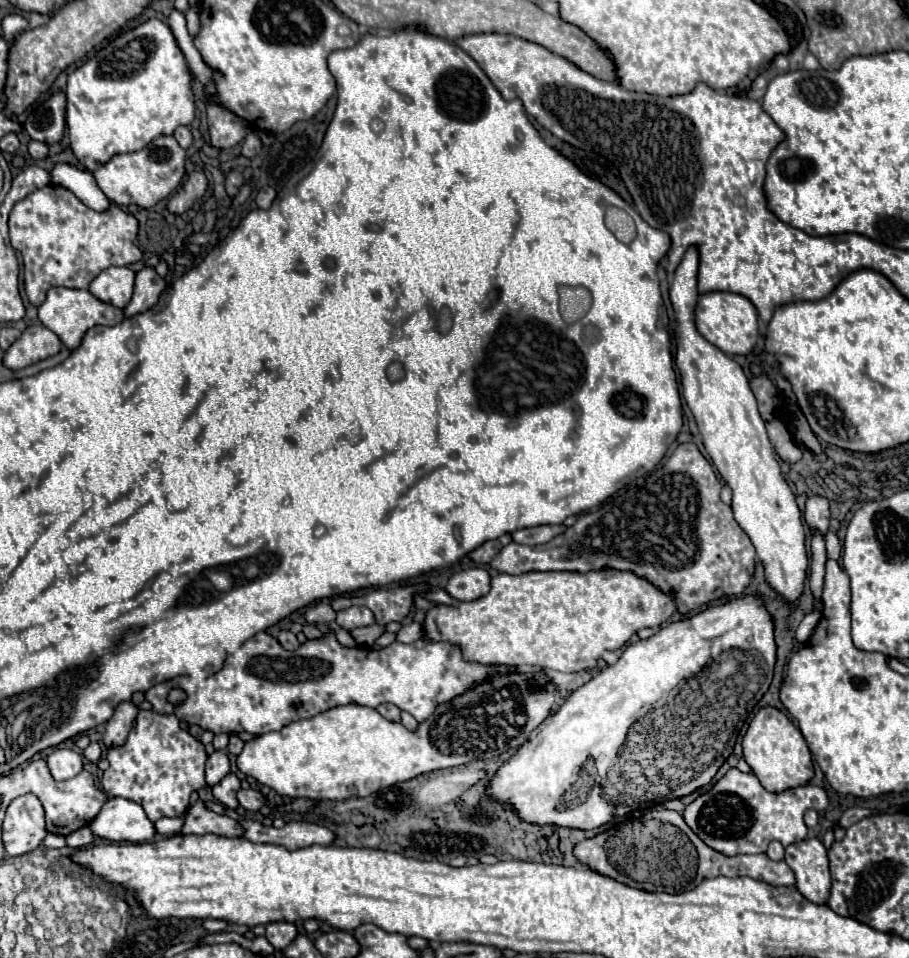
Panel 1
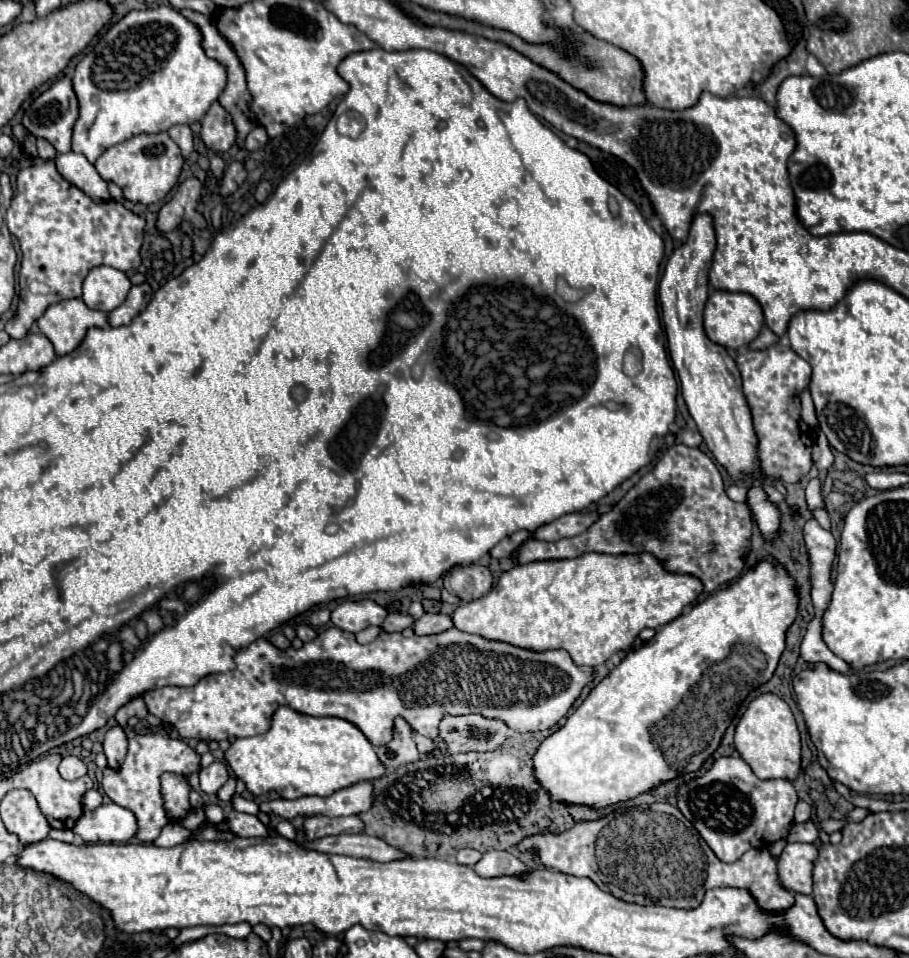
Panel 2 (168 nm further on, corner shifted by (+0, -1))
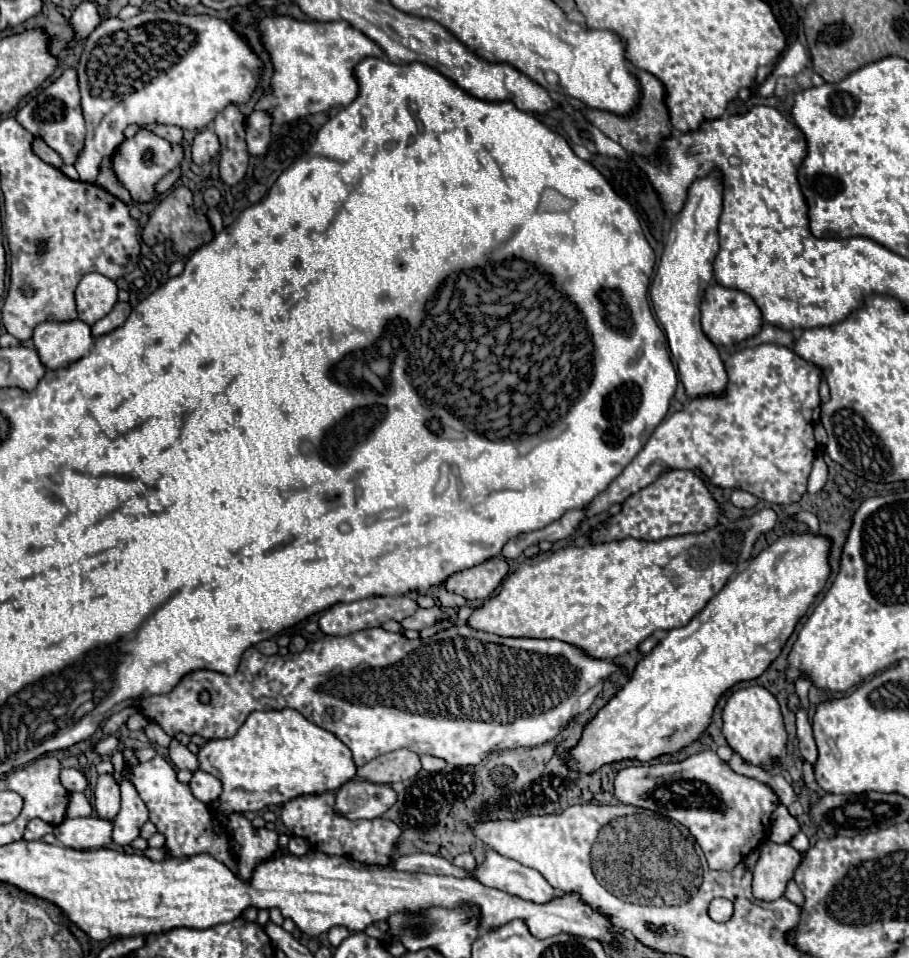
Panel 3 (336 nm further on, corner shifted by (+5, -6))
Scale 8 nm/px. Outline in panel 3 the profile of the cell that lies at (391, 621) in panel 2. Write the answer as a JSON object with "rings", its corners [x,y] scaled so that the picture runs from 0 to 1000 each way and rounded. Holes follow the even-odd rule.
{"rings":[[[479,630],[476,635],[461,635],[459,641],[454,641],[454,645],[446,645],[441,651],[443,651],[446,658],[448,656],[465,658],[465,656],[472,656],[472,653],[487,649],[487,647],[492,647],[492,641],[483,630]]]}

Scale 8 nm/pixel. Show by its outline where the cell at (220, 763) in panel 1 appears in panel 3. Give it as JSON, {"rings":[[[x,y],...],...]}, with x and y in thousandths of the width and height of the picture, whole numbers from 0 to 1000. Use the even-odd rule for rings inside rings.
{"rings":[[[217,804],[212,808],[208,820],[210,820],[212,831],[217,835],[221,835],[223,839],[228,839],[228,841],[234,839],[241,833],[241,829],[243,829],[243,816],[237,810],[232,810],[232,808],[223,806],[223,804]]]}

